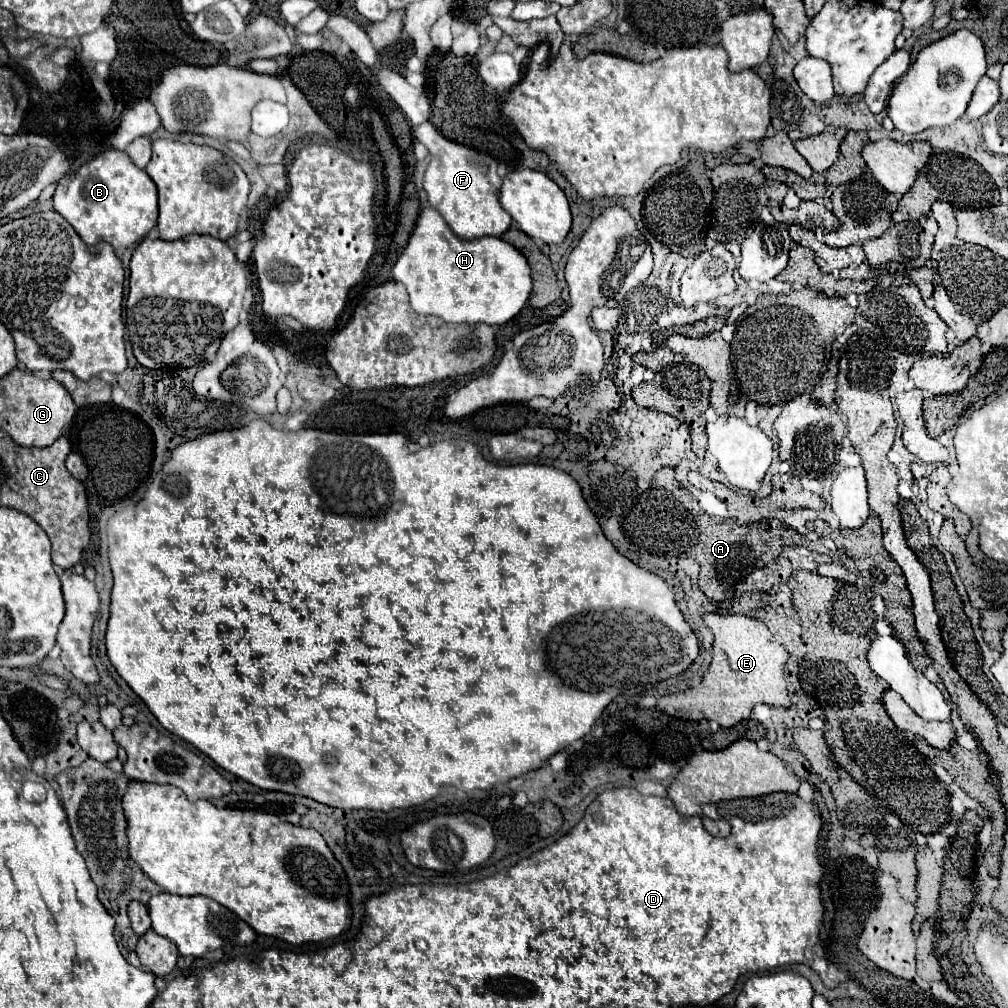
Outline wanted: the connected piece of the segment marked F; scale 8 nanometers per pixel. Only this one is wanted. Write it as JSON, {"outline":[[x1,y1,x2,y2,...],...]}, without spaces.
{"outline":[[431,122,421,124,415,130,415,138,423,142,431,154,431,162,423,176,423,188,427,192,429,204,439,210,451,230,463,240,501,236,509,228,511,216,499,204,501,178,497,174,497,160,491,154,471,150,469,146,443,138]]}

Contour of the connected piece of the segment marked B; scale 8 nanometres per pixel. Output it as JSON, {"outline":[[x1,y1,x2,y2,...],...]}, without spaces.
{"outline":[[101,150,97,156,93,156,89,162,81,164,75,172,69,172,63,176,57,184,57,190,53,194,53,208,77,230,77,234,83,238,85,244,93,246,99,240,109,242,115,250,129,248,135,242,139,244,151,228,157,224,157,186,149,178,149,174,141,168,137,168,129,156,121,150]]}

